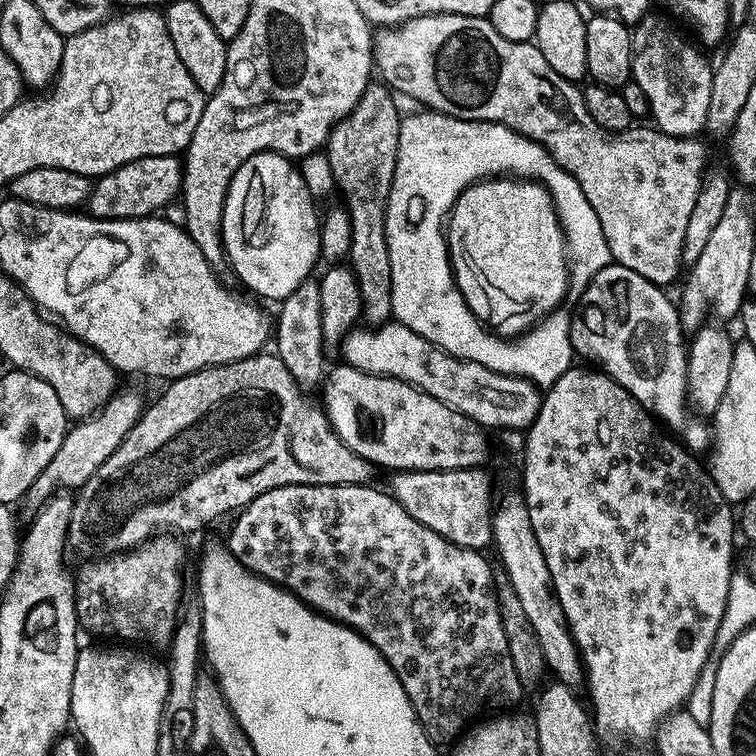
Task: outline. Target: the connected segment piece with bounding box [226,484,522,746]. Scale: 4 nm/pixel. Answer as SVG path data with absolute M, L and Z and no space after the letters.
M287 484L281 488L271 488L258 494L258 498L254 498L235 517L236 525L228 536L226 547L234 554L234 558L238 558L238 562L249 568L255 576L261 576L271 584L279 584L281 588L293 592L302 603L308 605L321 617L329 616L332 622L346 624L366 637L382 654L382 658L386 658L398 682L402 682L402 690L406 690L416 711L418 722L429 740L437 746L445 746L444 744L448 743L451 745L477 718L493 710L511 709L516 706L511 704L518 703L522 696L518 674L515 673L512 660L508 657L506 634L502 634L502 618L500 605L496 603L492 568L488 565L483 551L463 548L434 534L434 530L422 526L422 522L410 518L410 514L406 514L406 510L397 502L395 496L387 491L384 492L379 492L376 486L367 484Z

